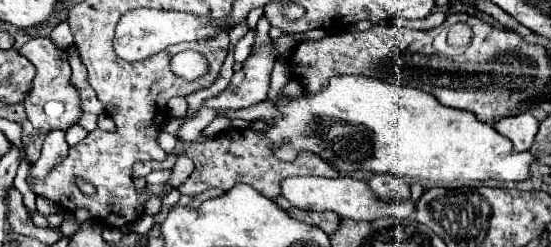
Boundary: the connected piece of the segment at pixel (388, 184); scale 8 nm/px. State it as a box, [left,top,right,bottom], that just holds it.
[367,175,410,201]

